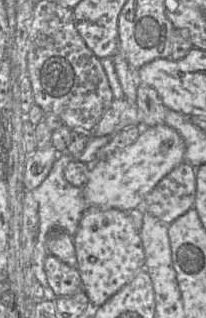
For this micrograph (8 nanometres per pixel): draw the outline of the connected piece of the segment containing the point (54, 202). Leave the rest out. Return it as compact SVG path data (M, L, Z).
M89 133L89 142L83 153L80 156L72 156L68 152L59 154L46 179L32 191L33 196L39 205L39 231L34 249L34 274L36 279L44 287L45 299L47 300L55 300L57 297L48 283L44 269L45 259L49 254L47 250L47 234L53 228L61 228L71 236L74 236L78 230L81 218L87 209L83 187L73 186L66 180L64 175L65 168L72 161L80 161L88 165L94 163L97 160L97 151L109 143L112 136L113 135L96 137L93 136L92 133Z

